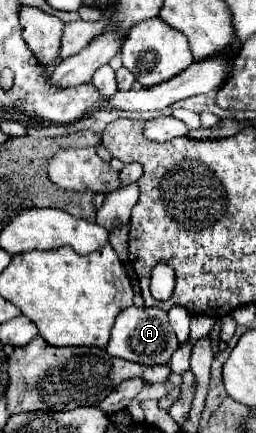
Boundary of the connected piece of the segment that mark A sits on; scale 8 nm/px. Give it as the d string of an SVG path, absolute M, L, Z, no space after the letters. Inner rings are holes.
M130 306L120 312L120 316L114 322L114 330L110 334L106 352L110 356L128 360L128 362L140 362L144 366L156 366L156 364L168 364L170 356L174 354L178 346L178 338L168 322L168 316L160 308L138 308Z

